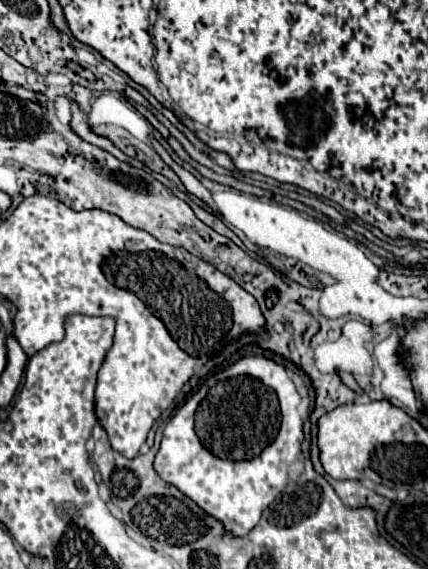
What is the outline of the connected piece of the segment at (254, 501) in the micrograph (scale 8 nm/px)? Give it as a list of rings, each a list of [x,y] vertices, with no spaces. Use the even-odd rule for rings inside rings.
[[[245,355],[228,368],[218,371],[222,377],[249,375],[257,377],[263,384],[269,385],[281,403],[281,427],[275,437],[275,441],[261,451],[259,457],[251,461],[221,461],[213,457],[195,435],[193,429],[193,413],[199,405],[199,401],[205,398],[209,387],[213,385],[213,377],[208,377],[199,390],[193,392],[182,405],[175,411],[171,421],[167,423],[161,439],[161,447],[155,455],[155,471],[157,475],[169,483],[175,485],[179,491],[183,491],[189,499],[193,499],[201,509],[205,509],[209,515],[219,519],[225,529],[237,537],[247,535],[257,523],[263,513],[263,509],[283,491],[283,487],[289,481],[289,467],[297,461],[301,453],[303,443],[303,419],[297,411],[297,405],[301,403],[301,395],[295,389],[295,383],[288,378],[285,365],[277,363],[275,359],[269,359],[265,355]]]

